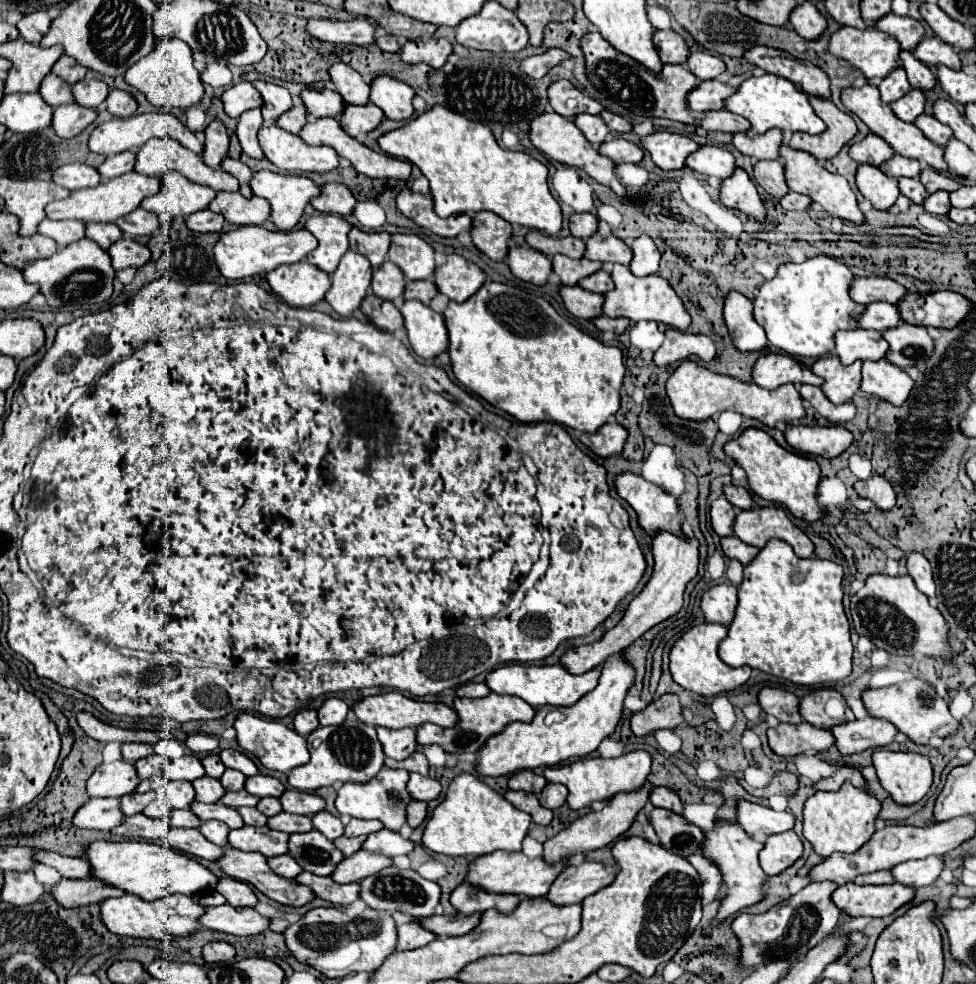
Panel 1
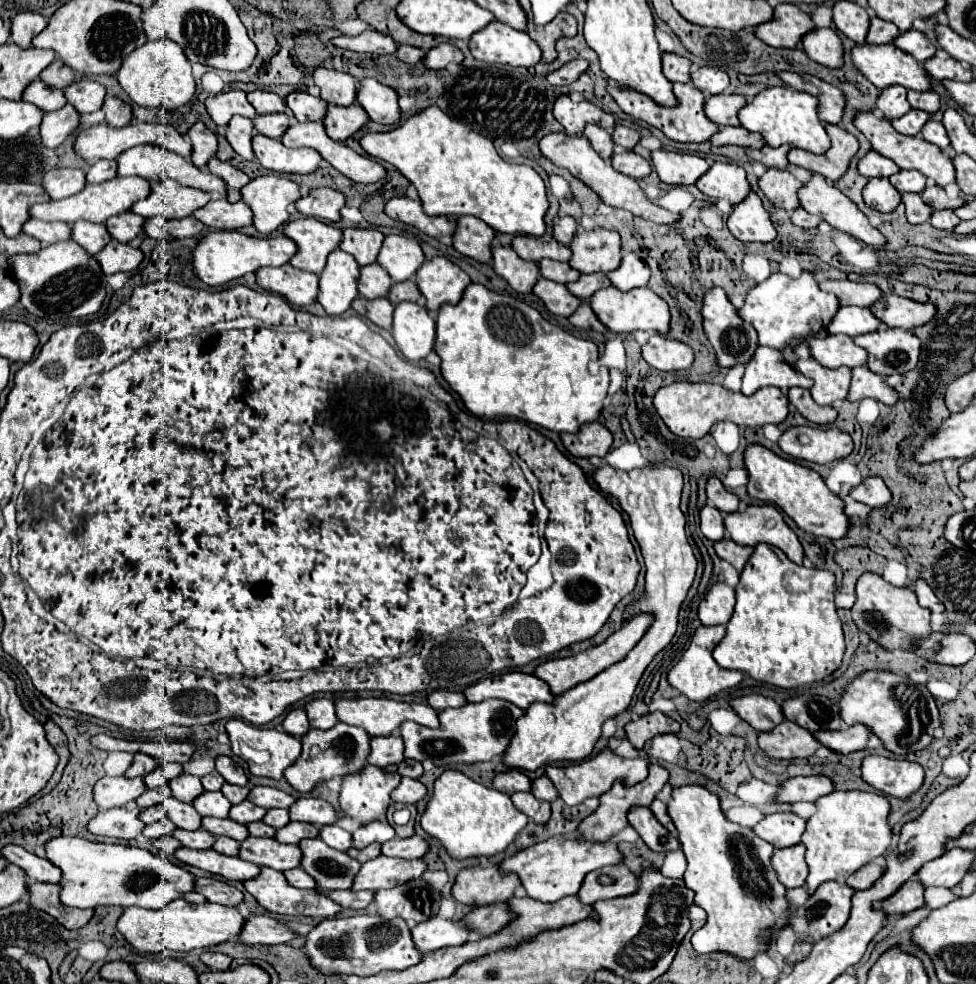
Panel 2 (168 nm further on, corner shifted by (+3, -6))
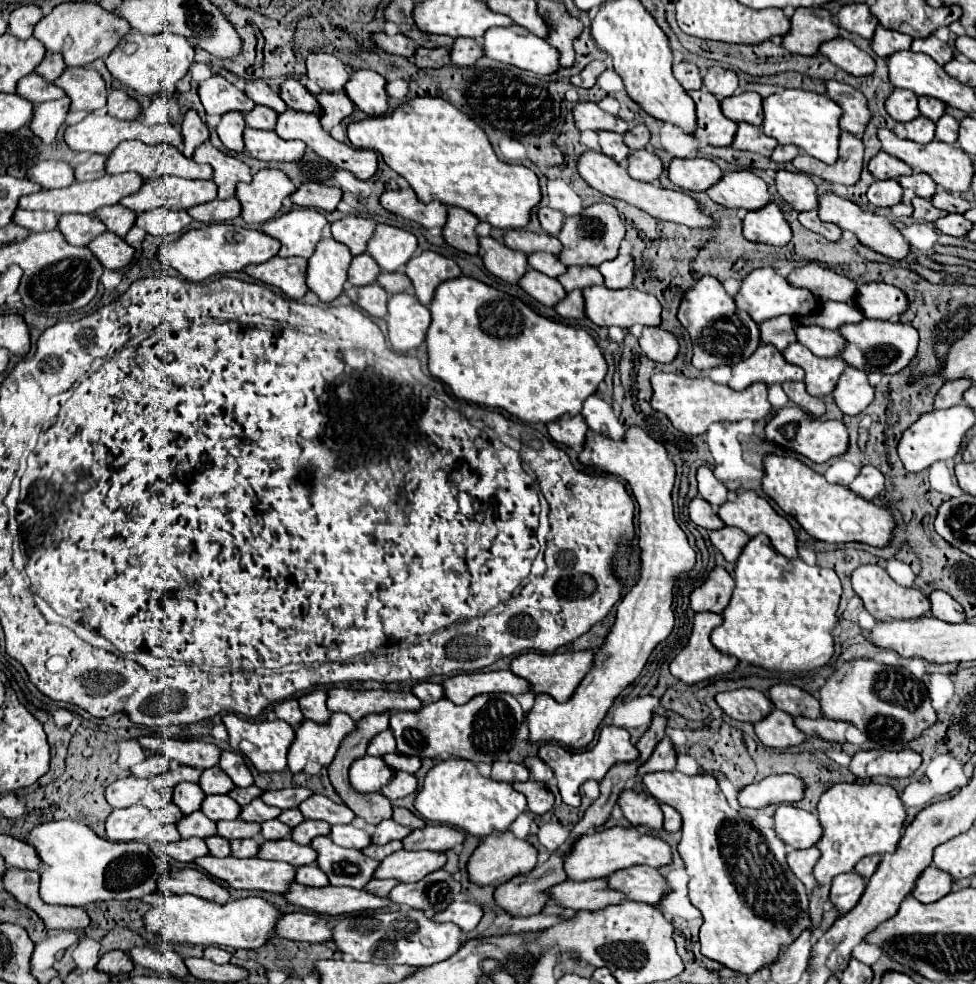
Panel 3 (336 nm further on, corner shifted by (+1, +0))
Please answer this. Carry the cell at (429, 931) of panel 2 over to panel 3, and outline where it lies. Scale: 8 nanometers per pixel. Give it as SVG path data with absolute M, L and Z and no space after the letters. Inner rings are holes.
M454 901L450 903L444 911L436 913L432 917L434 923L454 923L462 929L462 933L470 933L478 921L480 921L480 907L474 905L474 903L468 903L468 901Z

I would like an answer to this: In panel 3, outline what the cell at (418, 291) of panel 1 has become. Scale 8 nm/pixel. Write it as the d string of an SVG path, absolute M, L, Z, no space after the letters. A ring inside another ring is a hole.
M394 271L394 273L380 273L378 277L378 285L382 285L386 289L386 293L410 293L412 291L412 281L408 279L406 273L402 271Z

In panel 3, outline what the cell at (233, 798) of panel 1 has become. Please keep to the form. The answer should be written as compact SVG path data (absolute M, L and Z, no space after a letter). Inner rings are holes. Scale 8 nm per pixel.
M254 799L252 803L244 805L240 811L240 819L244 821L256 821L256 823L264 823L268 819L276 819L282 811L278 807L270 807L266 805L262 799Z

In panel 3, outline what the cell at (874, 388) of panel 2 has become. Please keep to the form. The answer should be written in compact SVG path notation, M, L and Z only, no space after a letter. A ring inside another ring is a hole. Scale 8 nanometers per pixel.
M846 367L834 389L834 399L846 415L862 413L874 401L874 387L868 383L866 371Z

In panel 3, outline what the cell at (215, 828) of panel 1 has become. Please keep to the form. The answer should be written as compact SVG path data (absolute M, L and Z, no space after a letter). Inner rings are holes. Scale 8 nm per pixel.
M232 839L230 841L230 849L234 857L256 857L260 847L260 839Z

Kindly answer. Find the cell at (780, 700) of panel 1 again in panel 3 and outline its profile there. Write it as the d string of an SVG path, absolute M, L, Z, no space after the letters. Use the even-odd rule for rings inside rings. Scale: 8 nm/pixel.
M734 689L718 693L716 703L724 709L728 717L748 723L758 723L774 709L774 703L762 691L756 689Z

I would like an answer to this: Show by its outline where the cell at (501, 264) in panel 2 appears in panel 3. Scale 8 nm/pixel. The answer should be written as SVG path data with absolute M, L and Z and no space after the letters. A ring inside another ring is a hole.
M480 237L484 267L496 277L518 283L518 279L528 271L528 257L510 247L504 247L500 241L492 237Z

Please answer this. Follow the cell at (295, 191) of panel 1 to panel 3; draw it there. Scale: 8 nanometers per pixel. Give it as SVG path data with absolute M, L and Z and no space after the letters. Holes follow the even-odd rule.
M260 169L252 183L238 183L236 197L242 205L242 219L248 225L272 221L282 209L282 199L296 191L294 183L280 169Z

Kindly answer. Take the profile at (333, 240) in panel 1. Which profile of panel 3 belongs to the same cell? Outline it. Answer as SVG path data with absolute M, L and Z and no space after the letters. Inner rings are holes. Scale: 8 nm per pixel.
M294 209L260 229L282 243L280 257L304 257L310 259L318 241L322 239L322 229L328 225L326 217L316 209Z

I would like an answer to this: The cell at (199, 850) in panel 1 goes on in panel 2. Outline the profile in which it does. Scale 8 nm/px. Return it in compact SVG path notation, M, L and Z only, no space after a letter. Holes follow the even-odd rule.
M178 849L174 853L174 857L186 865L192 865L192 867L198 867L198 869L204 869L208 873L214 873L214 875L220 875L222 879L226 881L250 881L252 877L258 877L260 875L260 867L254 865L254 863L248 863L240 857L228 857L228 855L222 855L222 853L216 853L214 849L208 849L208 851L194 851L194 849Z

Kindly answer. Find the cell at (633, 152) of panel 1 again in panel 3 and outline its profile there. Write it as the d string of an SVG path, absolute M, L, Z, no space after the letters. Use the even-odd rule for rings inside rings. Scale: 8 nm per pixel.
M640 149L640 151L634 151L628 155L626 169L628 169L628 175L634 179L654 183L654 181L658 181L660 173L662 173L662 163L652 151Z

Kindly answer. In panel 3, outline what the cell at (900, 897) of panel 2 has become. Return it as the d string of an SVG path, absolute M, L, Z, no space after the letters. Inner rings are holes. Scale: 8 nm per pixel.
M928 867L922 871L922 875L916 879L916 885L910 895L914 895L922 903L934 903L950 893L952 879L950 875L938 871L936 867Z

